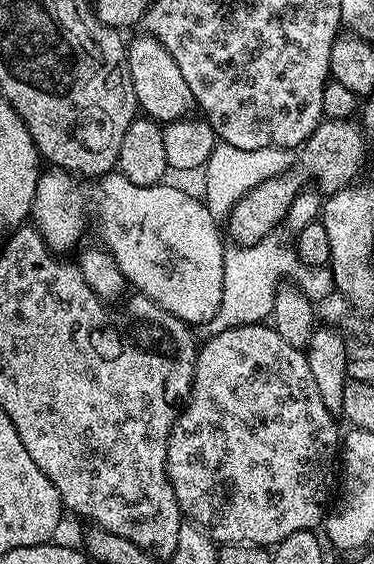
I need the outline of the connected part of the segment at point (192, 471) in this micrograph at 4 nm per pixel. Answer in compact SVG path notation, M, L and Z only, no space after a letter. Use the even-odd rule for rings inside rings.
M254 324L251 326L236 326L212 335L209 343L202 345L197 351L197 363L193 369L193 381L187 395L185 410L178 413L177 423L169 434L167 448L167 472L171 480L171 488L179 500L182 515L188 521L198 525L214 542L218 544L248 544L251 546L276 547L291 532L304 530L316 531L327 517L325 505L329 502L329 493L335 490L335 470L333 465L339 462L339 434L337 438L337 421L327 404L319 397L319 388L315 379L311 377L311 364L307 364L304 350L291 348L279 332L275 332L272 325Z

